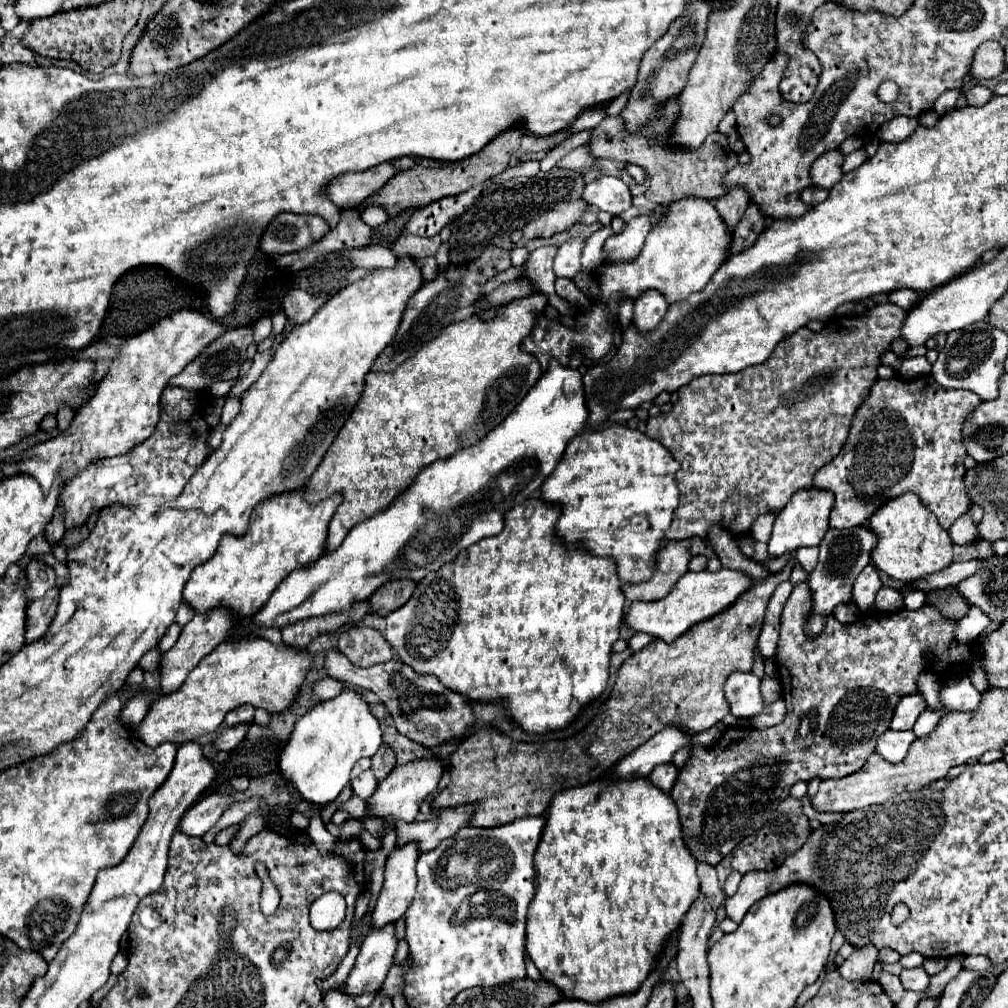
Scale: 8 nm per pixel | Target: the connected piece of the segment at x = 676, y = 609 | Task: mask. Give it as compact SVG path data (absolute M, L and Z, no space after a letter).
M722 568L720 572L688 572L680 578L680 582L674 584L674 588L656 602L632 602L626 612L626 624L634 628L636 632L648 632L664 642L674 642L678 636L682 636L686 630L690 630L694 624L704 622L722 610L726 606L732 606L746 590L752 586L752 576L740 570L728 570Z

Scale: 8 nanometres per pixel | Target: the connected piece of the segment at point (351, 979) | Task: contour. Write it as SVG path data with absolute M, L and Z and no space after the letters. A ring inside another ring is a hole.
M394 926L384 930L370 930L352 972L348 974L342 992L348 996L360 996L364 992L378 992L384 984L388 970L392 968L392 958L396 952Z

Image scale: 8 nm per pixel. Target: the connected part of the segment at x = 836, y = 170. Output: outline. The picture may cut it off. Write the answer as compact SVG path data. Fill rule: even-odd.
M838 148L824 152L812 166L814 184L822 186L822 188L832 188L836 182L840 182L842 174L844 174L842 162L844 162L844 156Z

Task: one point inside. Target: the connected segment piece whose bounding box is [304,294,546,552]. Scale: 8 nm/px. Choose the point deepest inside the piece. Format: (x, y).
(461, 384)

